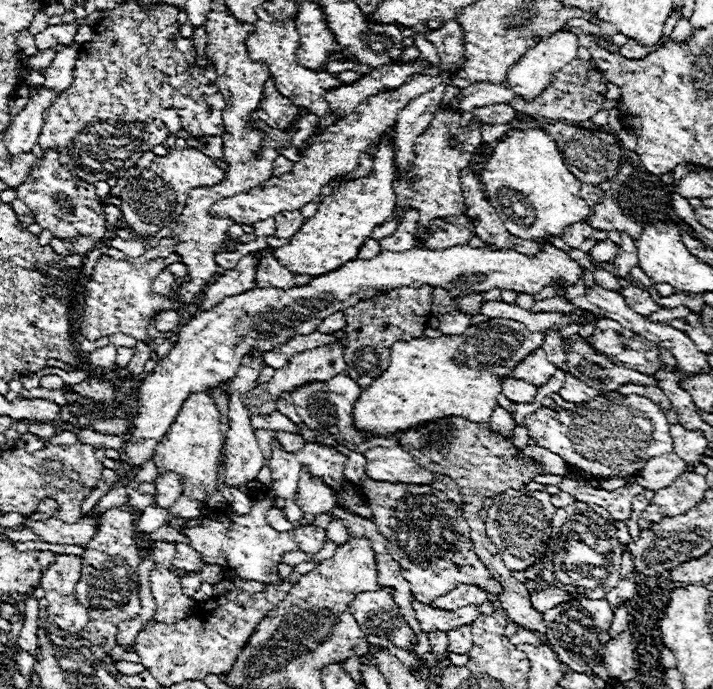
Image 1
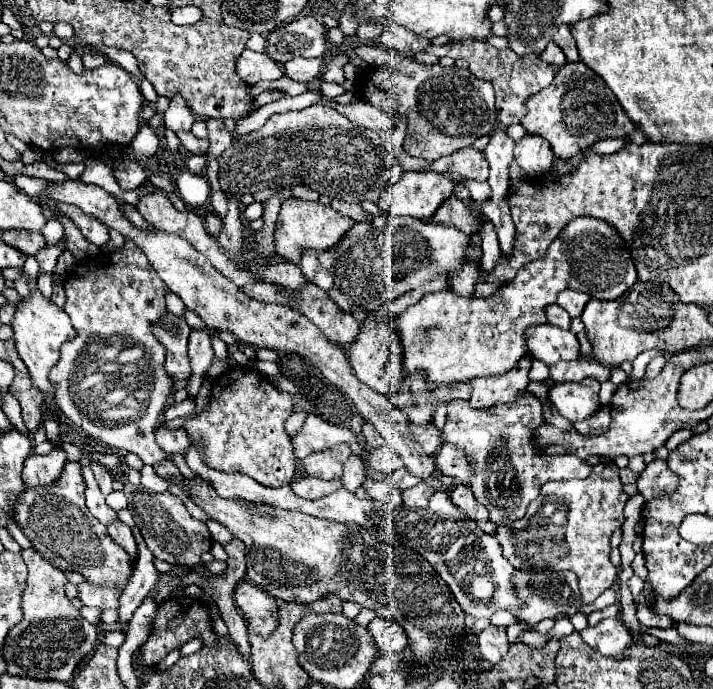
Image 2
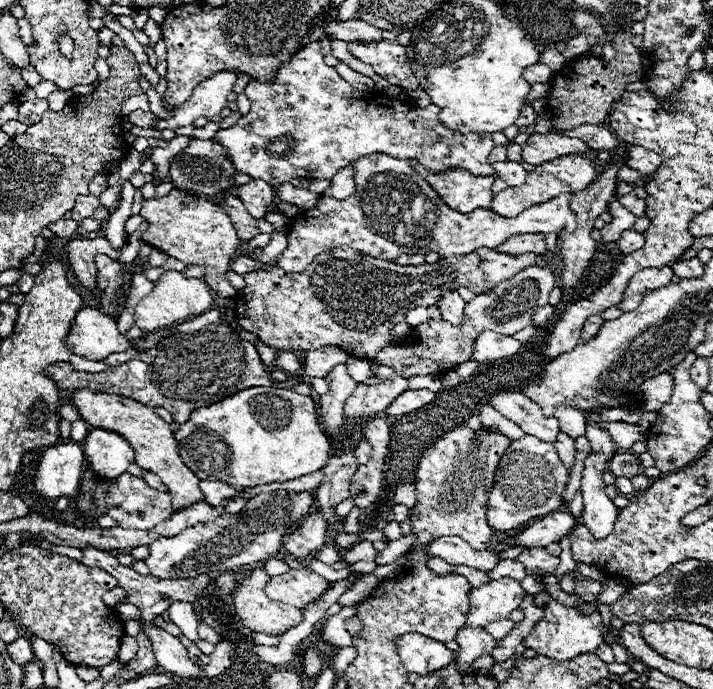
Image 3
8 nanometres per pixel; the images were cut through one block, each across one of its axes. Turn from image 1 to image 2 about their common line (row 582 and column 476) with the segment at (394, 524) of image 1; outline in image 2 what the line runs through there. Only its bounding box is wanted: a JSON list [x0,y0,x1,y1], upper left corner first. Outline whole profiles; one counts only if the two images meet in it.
[442,394,592,526]

